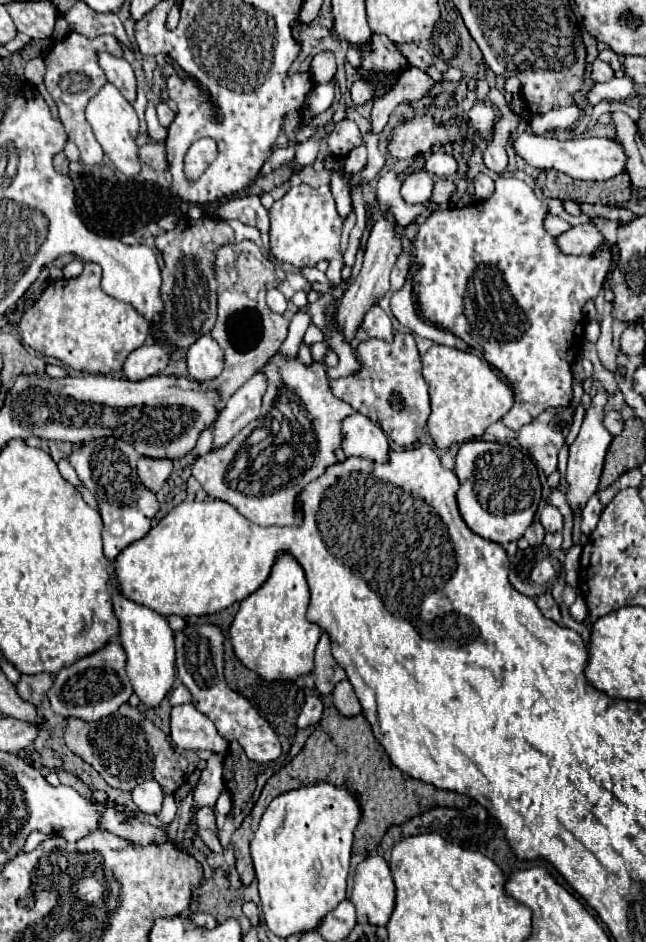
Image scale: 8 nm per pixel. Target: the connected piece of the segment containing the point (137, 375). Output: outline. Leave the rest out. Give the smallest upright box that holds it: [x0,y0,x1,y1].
[123,343,169,379]

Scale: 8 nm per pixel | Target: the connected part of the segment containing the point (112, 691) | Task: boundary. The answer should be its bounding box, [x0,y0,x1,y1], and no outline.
[49,643,133,721]

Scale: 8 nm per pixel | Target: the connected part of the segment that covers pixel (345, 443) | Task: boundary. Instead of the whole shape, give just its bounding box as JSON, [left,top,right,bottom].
[341,413,389,461]

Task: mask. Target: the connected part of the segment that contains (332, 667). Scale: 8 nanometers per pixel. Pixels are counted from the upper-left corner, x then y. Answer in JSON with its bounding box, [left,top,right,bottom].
[315,633,345,697]

